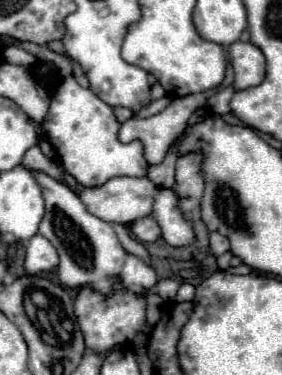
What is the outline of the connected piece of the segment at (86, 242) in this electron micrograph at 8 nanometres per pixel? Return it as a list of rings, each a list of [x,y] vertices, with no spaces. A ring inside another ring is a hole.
[[[43,171],[31,173],[39,183],[45,199],[45,217],[39,225],[39,233],[47,237],[59,253],[59,281],[65,287],[79,289],[89,285],[97,291],[111,291],[113,277],[117,277],[129,291],[143,295],[147,295],[155,287],[157,273],[153,271],[153,267],[121,247],[111,223],[91,215],[81,203],[81,199],[65,183],[49,177]]]

